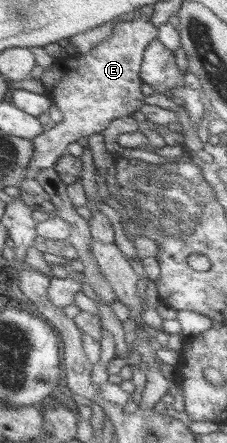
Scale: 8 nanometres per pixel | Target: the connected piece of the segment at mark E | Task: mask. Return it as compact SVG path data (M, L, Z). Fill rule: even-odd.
M139 18L132 22L119 22L110 38L100 42L91 52L65 57L42 74L39 80L44 85L45 94L52 96L64 120L33 140L36 155L27 179L36 178L44 168L55 167L69 154L71 144L104 132L114 120L130 117L133 112L147 106L146 94L143 94L143 86L147 84L142 70L146 52L159 38L159 33L160 29L155 24Z

